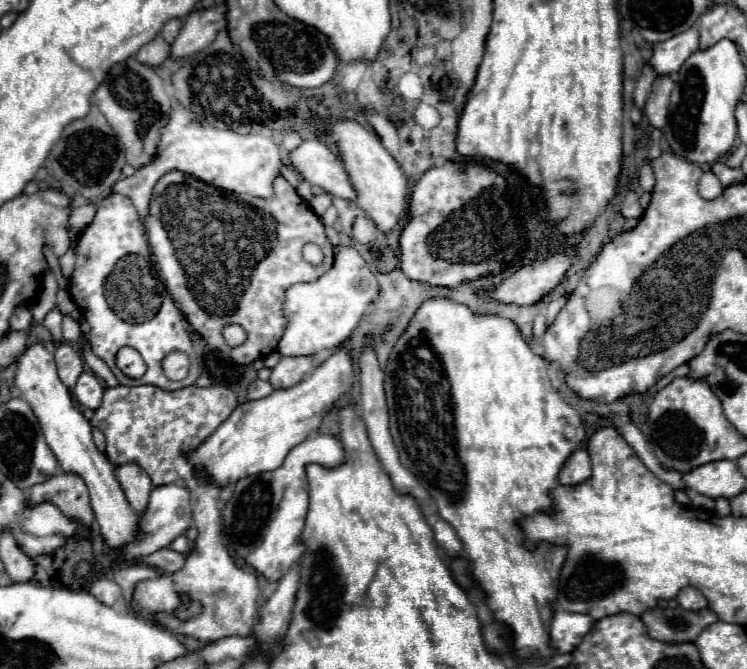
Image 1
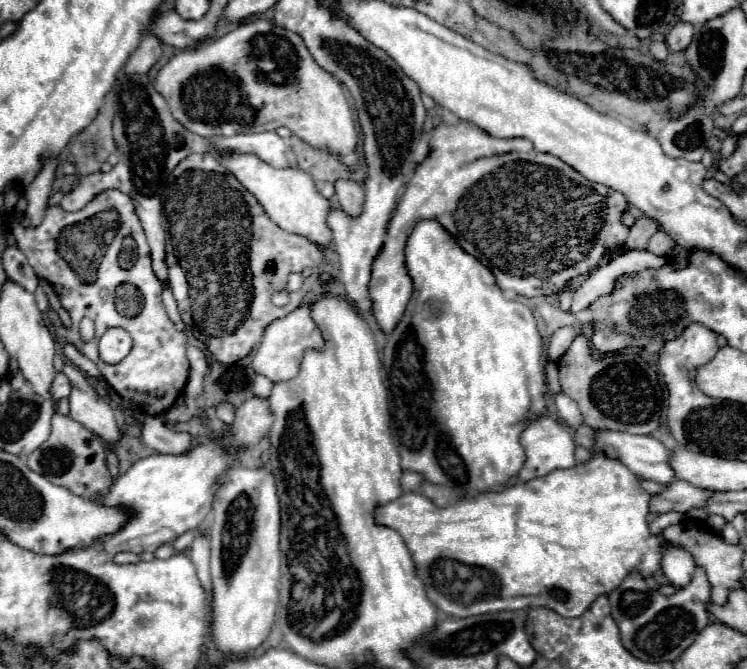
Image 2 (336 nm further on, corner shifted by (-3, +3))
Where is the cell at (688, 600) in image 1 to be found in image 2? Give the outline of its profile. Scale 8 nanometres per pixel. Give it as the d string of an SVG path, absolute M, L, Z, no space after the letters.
M668 547L662 557L662 571L674 587L682 589L692 581L696 565L692 561L692 555L682 547Z

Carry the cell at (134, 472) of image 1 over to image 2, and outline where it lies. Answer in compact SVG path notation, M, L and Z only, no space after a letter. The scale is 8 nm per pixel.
M64 365L62 373L70 379L72 383L72 393L70 393L70 417L84 427L88 427L94 435L98 435L106 445L116 447L118 441L122 439L122 431L118 429L114 409L110 403L106 403L98 393L90 387L86 377L80 373L78 367L74 365Z

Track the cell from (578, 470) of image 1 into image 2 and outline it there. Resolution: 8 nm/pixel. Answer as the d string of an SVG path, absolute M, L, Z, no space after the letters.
M548 415L532 421L524 429L520 441L526 449L526 463L520 471L520 479L524 481L548 475L554 469L568 469L576 465L572 433Z

